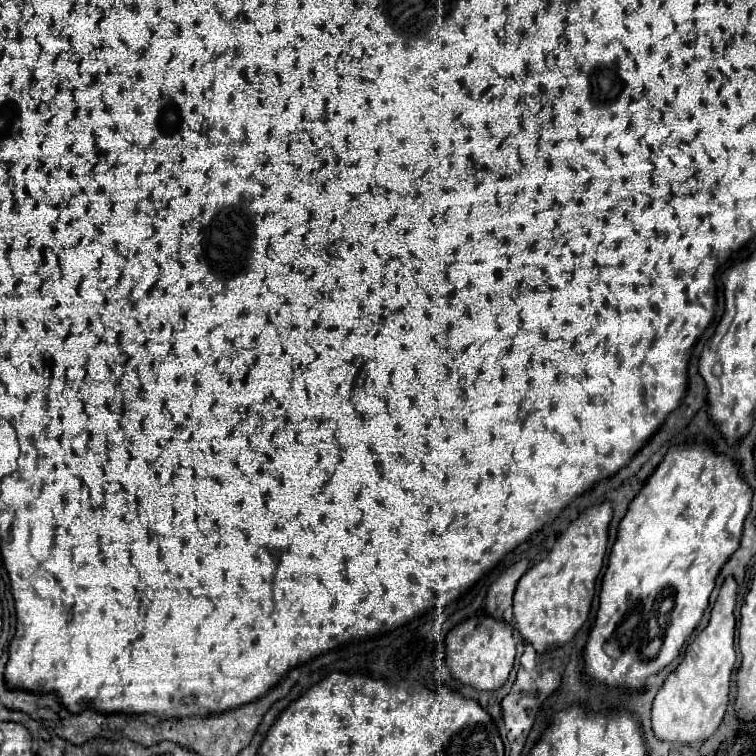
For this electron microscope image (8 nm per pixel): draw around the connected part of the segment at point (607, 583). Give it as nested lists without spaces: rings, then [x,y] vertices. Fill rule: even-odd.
[[[678,444],[668,450],[618,526],[618,538],[602,576],[600,610],[583,649],[582,672],[586,676],[608,686],[640,690],[646,686],[648,676],[656,674],[678,656],[686,638],[708,608],[708,598],[722,564],[740,544],[744,518],[750,512],[750,500],[752,488],[730,456],[716,452],[708,444]],[[608,640],[620,644],[618,658],[610,658],[604,652]]]

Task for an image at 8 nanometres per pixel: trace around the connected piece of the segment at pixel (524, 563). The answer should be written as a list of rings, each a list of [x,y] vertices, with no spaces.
[[[522,558],[516,564],[512,564],[494,584],[490,584],[488,594],[486,594],[486,612],[490,616],[502,618],[504,610],[508,606],[512,606],[512,596],[514,596],[516,584],[526,570],[528,570],[528,558]]]

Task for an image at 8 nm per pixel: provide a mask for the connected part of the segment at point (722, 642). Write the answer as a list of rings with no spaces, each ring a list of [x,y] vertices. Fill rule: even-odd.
[[[728,576],[712,606],[708,626],[688,644],[684,660],[670,672],[658,690],[652,706],[652,728],[660,740],[678,744],[700,744],[720,726],[730,694],[730,680],[736,662],[734,652],[734,606],[738,584]]]

